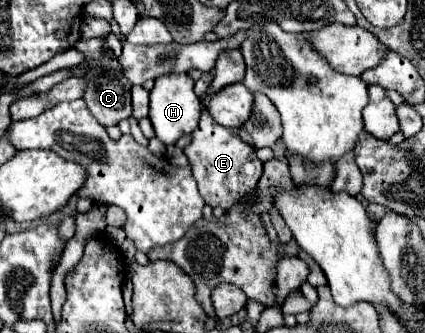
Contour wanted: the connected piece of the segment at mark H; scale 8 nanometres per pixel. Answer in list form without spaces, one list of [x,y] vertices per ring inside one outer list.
[[[163,75],[155,81],[151,89],[151,103],[149,103],[149,119],[155,129],[155,137],[163,141],[163,145],[175,145],[177,139],[185,133],[193,133],[199,115],[201,115],[201,99],[193,91],[193,79],[189,75]]]

